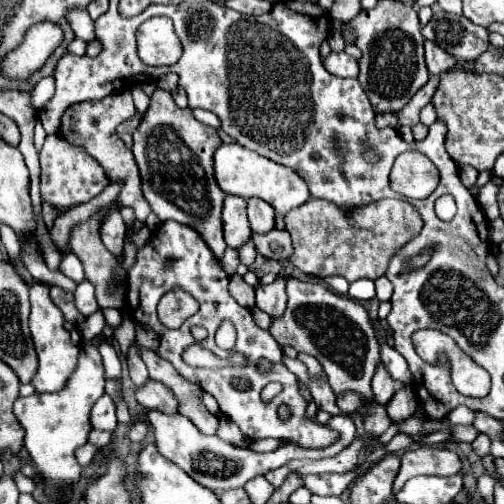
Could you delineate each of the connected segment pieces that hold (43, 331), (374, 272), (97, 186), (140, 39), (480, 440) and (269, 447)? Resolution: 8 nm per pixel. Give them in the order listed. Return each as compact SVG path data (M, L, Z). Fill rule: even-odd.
M34 283L30 285L30 331L34 339L34 347L38 353L38 373L32 379L32 385L38 393L54 393L60 391L66 385L66 379L70 377L70 371L74 371L74 363L78 359L78 351L82 345L80 331L74 323L66 321L62 311L52 303L48 295L48 285Z
M308 199L302 207L284 217L286 231L292 237L292 255L288 261L320 279L342 275L350 283L356 279L378 279L384 275L390 255L416 237L422 229L422 219L412 203L402 199L378 199L354 211L344 211L324 199Z
M56 134L48 135L46 138L40 151L40 167L41 199L50 201L58 209L68 209L74 203L86 203L94 199L98 193L102 193L102 189L108 185L108 179L102 167L98 167L98 163L94 163L90 155L86 155L78 147L70 147L70 143L66 143L64 139L58 139Z
M148 19L136 33L138 57L146 65L172 65L182 55L182 43L174 33L172 19Z
M478 435L476 441L472 443L472 447L480 457L486 457L490 453L490 437L488 435Z
M267 438L253 441L249 447L256 452L266 453L268 451L276 450L281 446L281 444L282 443L279 440Z

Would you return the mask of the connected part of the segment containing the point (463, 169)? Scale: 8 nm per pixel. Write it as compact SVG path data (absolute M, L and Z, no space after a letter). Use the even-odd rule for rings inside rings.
M471 165L460 166L460 176L466 188L472 187L478 178L479 172Z

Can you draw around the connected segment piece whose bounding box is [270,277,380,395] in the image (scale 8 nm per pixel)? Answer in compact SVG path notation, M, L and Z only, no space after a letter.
M290 277L286 289L288 305L284 315L272 319L272 337L280 345L290 345L296 351L316 357L334 393L358 391L360 395L370 395L370 381L376 373L380 353L366 309L358 301L332 293L320 283L298 281Z

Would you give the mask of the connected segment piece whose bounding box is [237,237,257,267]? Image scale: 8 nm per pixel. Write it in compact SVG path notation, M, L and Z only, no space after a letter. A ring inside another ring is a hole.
M252 237L248 240L248 243L237 249L241 264L250 267L256 258L257 252L252 241Z

